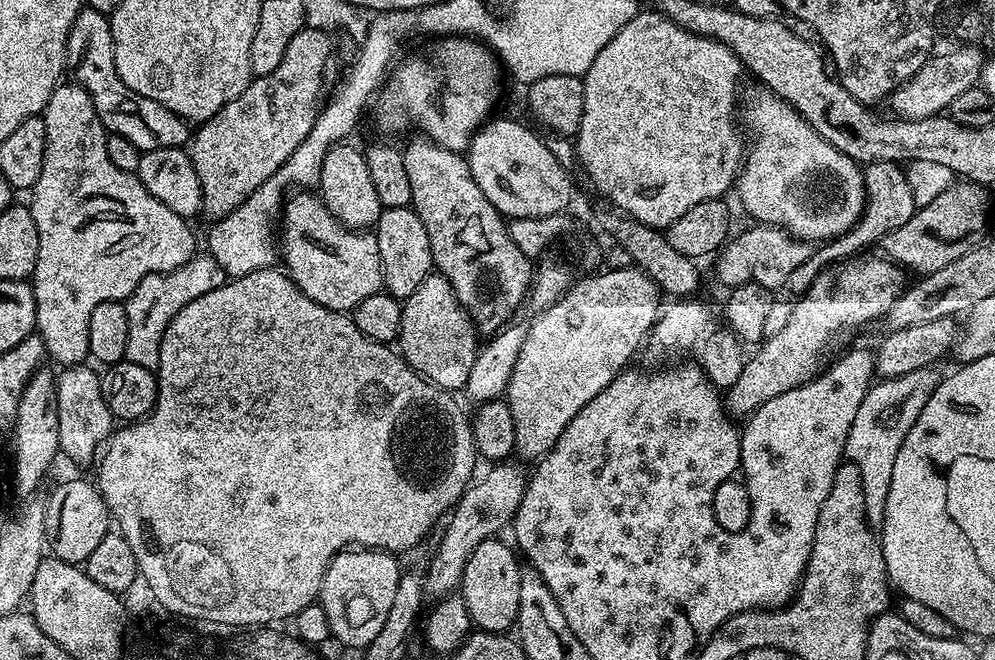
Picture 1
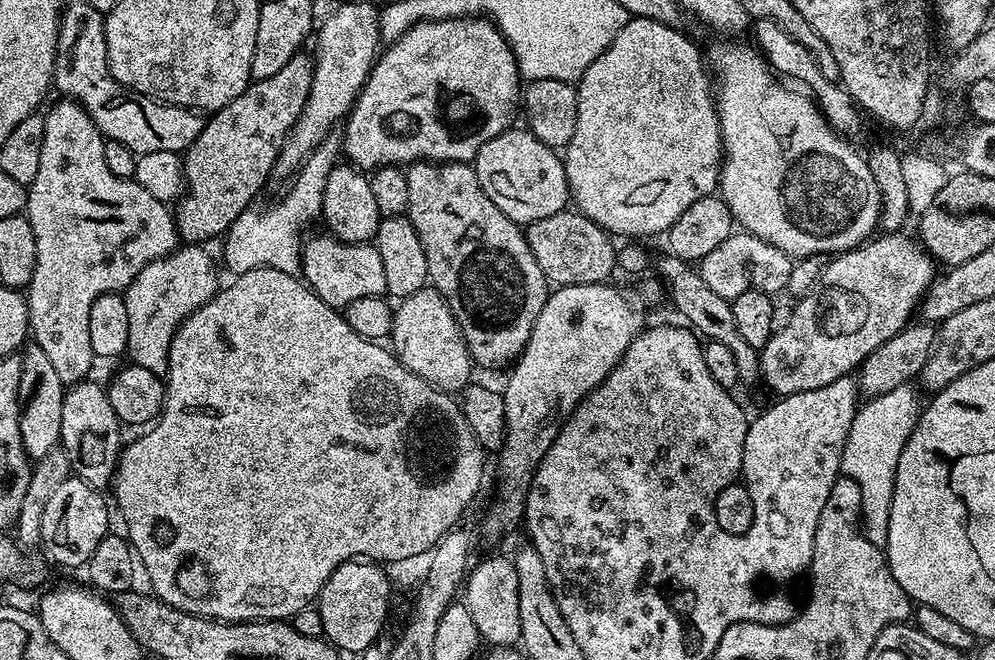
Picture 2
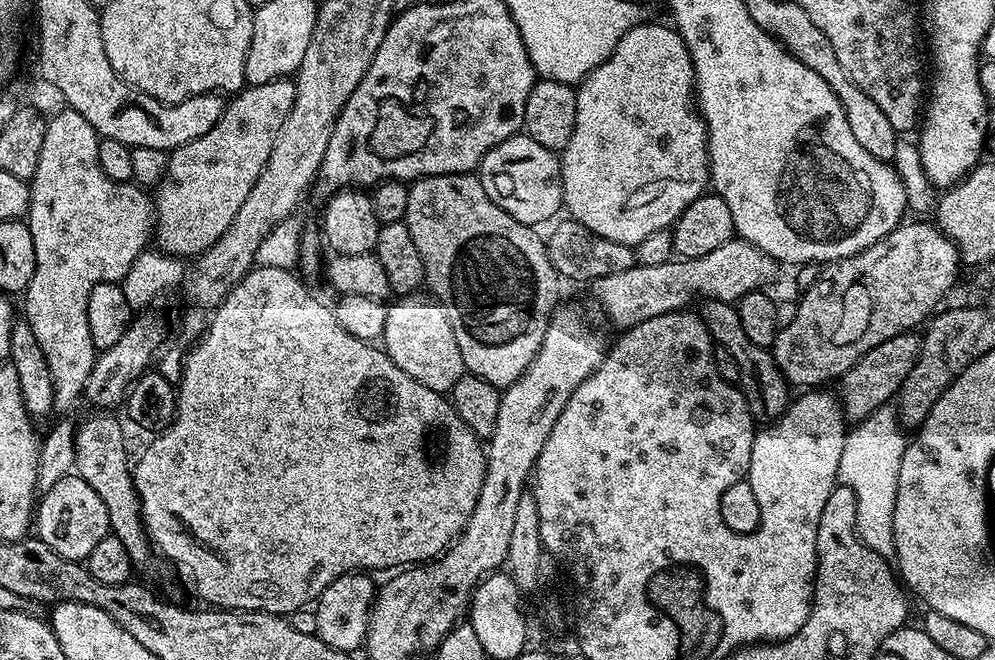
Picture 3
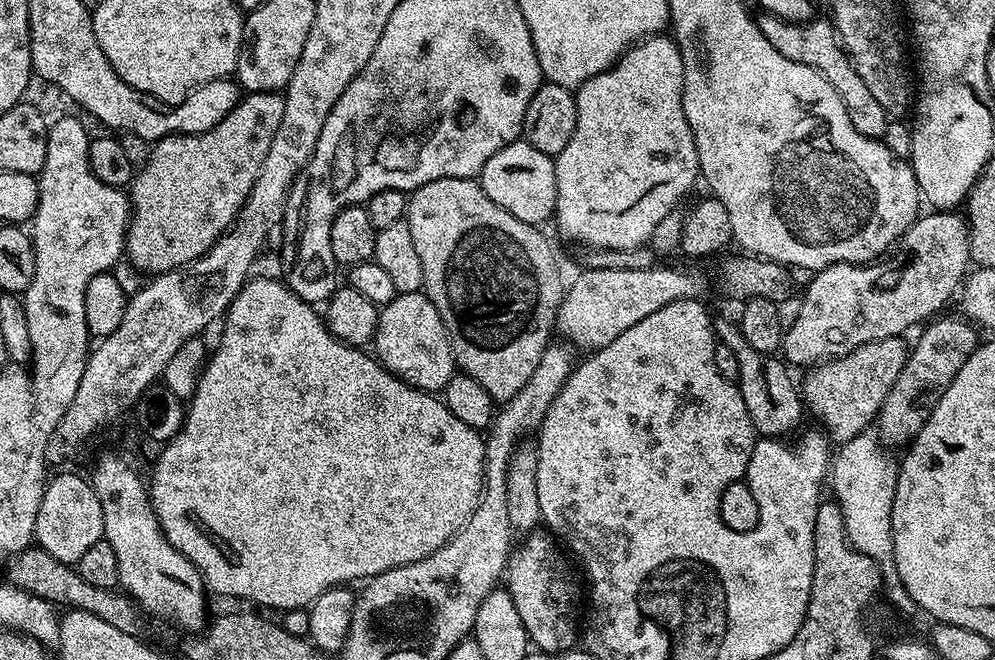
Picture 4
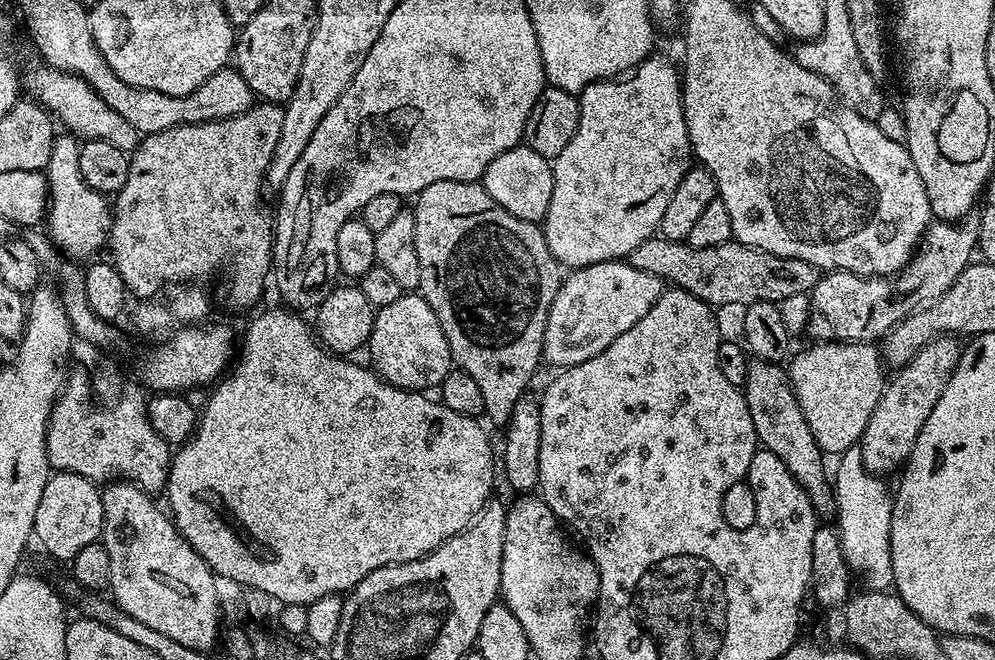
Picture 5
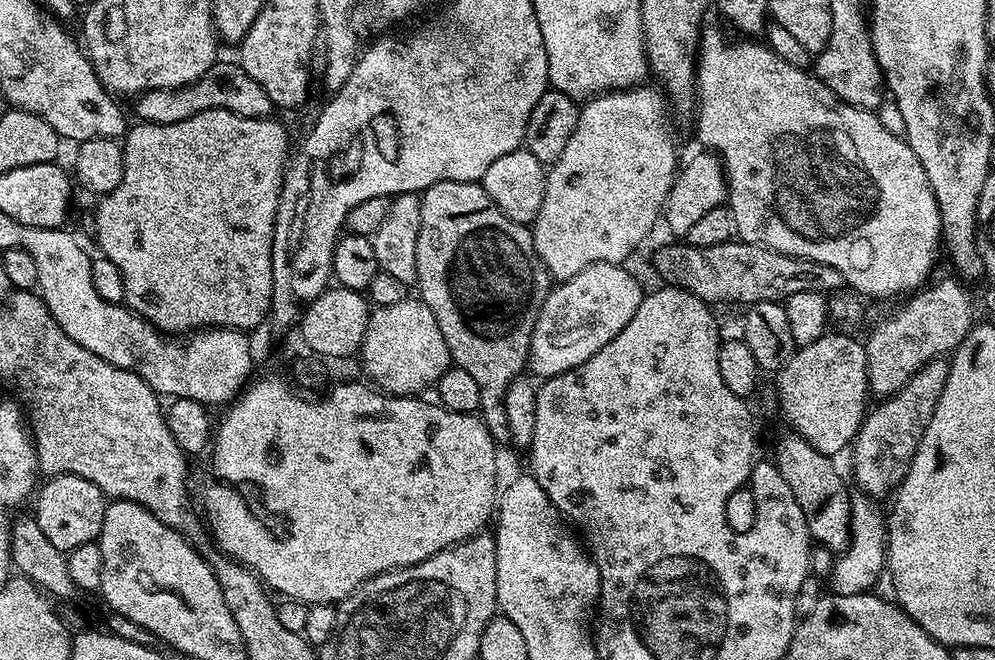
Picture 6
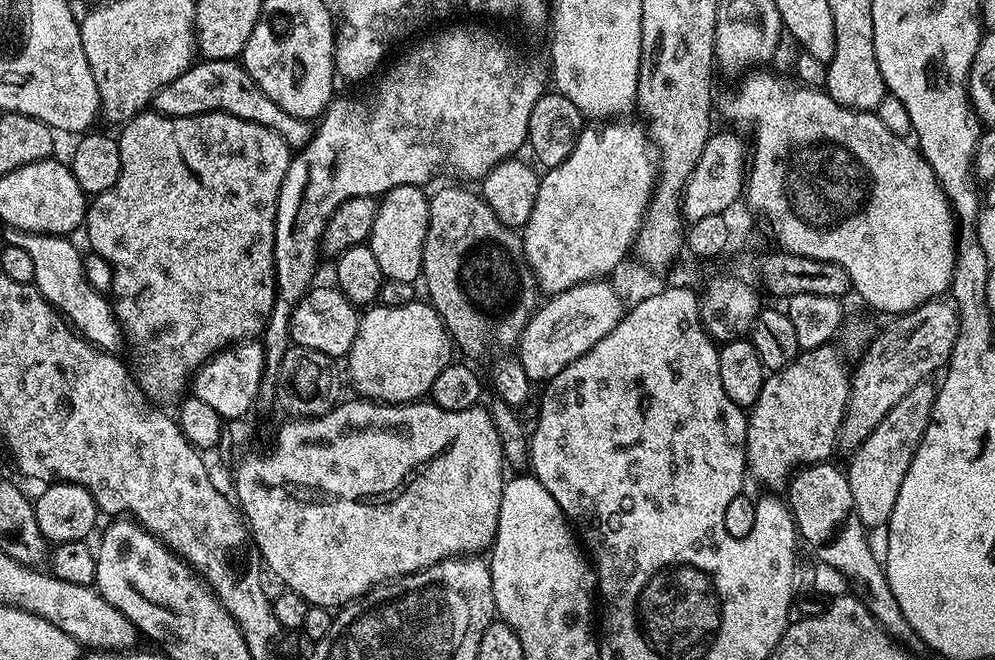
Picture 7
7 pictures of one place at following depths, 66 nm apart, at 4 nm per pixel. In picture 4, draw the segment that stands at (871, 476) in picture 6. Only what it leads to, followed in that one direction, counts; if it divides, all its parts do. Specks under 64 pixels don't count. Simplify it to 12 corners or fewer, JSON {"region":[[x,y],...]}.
{"region":[[933,319],[880,408],[878,435],[904,446],[976,349],[977,325]]}

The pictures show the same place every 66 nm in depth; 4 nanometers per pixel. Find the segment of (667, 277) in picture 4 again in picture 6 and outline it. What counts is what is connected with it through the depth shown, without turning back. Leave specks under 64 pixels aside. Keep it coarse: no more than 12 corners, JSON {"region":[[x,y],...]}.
{"region":[[618,264],[557,283],[528,368],[574,370],[622,334],[646,295]]}

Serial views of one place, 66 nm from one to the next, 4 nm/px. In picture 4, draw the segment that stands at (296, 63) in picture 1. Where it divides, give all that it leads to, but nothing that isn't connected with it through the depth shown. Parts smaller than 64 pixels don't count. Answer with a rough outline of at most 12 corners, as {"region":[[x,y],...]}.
{"region":[[249,92],[155,141],[130,185],[126,260],[192,263],[232,227],[282,122]]}

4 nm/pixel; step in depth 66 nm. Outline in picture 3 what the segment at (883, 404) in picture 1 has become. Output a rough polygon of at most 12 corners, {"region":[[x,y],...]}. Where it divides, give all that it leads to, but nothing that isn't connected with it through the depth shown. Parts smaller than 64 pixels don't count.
{"region":[[895,407],[847,429],[839,483],[856,532],[896,559],[894,502],[907,448]]}

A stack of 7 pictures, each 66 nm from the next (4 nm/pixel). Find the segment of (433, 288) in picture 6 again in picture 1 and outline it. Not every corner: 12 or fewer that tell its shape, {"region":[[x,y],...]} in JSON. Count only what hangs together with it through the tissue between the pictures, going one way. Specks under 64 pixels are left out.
{"region":[[403,145],[435,271],[477,333],[529,299],[533,261],[467,159]]}

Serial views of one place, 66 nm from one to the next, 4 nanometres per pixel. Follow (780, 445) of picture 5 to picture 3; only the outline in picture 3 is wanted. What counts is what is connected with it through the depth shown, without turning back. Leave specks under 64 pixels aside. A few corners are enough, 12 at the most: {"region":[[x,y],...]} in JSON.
{"region":[[704,300],[700,321],[738,362],[753,420],[787,410],[790,385],[771,351],[746,338],[735,303]]}

